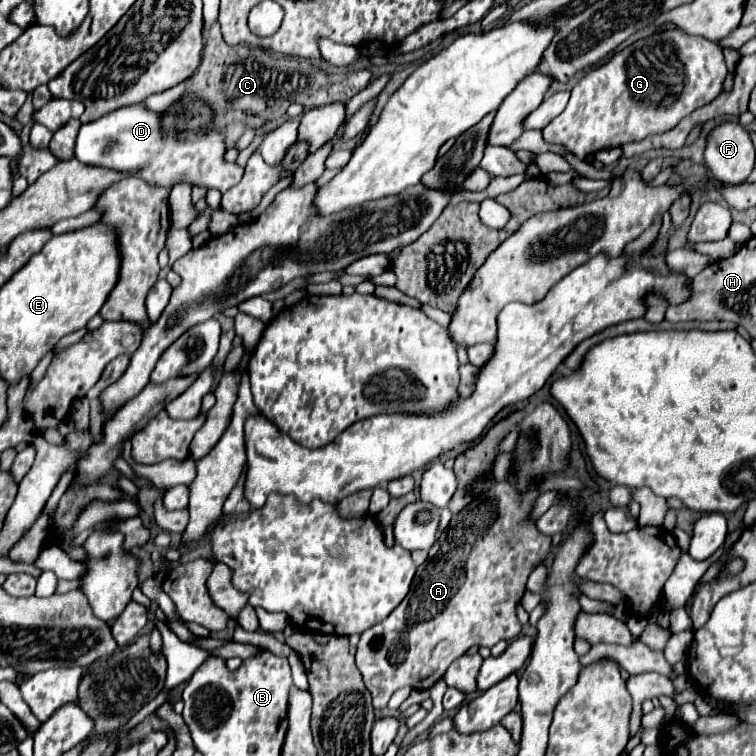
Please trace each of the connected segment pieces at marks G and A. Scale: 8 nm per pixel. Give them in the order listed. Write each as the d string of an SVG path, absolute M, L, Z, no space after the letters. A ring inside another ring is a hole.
M668 28L642 38L628 48L616 52L606 64L592 68L584 78L572 88L570 102L562 114L558 114L544 128L544 142L564 146L568 154L584 160L588 154L594 154L602 148L622 146L626 142L636 142L648 134L658 134L676 126L692 110L708 104L722 92L728 68L720 44L704 38L692 36L682 28Z
M500 454L492 474L496 474L496 486L480 494L472 504L468 504L448 526L446 534L440 536L434 548L428 552L428 560L416 570L412 588L400 606L382 622L374 624L362 632L356 666L362 672L366 688L372 692L374 708L386 708L390 696L404 686L412 688L432 688L448 670L448 666L462 656L470 646L492 648L500 640L514 640L520 634L520 622L516 618L516 602L524 594L526 580L530 572L546 560L552 538L536 528L536 520L530 518L536 498L540 492L520 492L510 480L510 470L514 466L514 454Z

